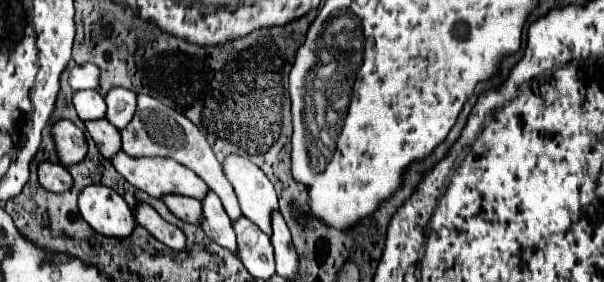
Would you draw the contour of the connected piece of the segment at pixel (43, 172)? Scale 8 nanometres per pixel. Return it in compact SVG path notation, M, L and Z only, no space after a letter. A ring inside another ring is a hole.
M40 162L38 164L38 182L48 192L64 192L72 186L72 176L62 164L52 162Z

